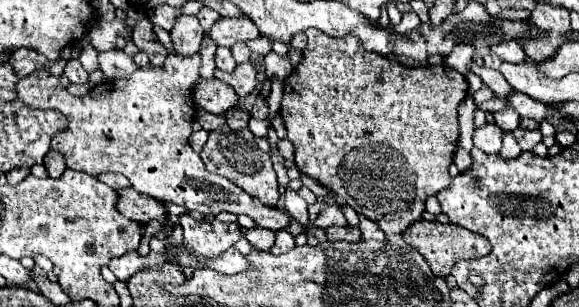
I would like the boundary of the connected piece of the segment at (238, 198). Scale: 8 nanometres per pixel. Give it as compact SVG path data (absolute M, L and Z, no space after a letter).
M176 52L168 54L164 66L144 66L138 68L130 78L126 80L110 80L100 86L94 86L86 96L78 98L72 96L62 84L58 76L52 76L46 70L34 70L26 78L20 78L16 82L18 98L24 100L24 104L32 108L54 108L62 112L68 118L68 128L64 132L58 132L52 138L52 148L60 150L66 158L66 166L72 170L80 170L92 176L98 176L102 172L120 172L130 180L130 186L142 194L148 194L160 202L174 202L188 210L196 210L200 214L218 214L218 212L232 212L232 214L246 214L250 216L258 226L268 230L284 230L290 226L292 218L288 212L272 206L260 204L254 196L248 196L242 188L236 188L228 178L212 174L204 168L204 162L198 152L192 150L188 138L192 134L192 122L196 104L192 100L190 86L200 78L200 52L192 56L180 56Z

